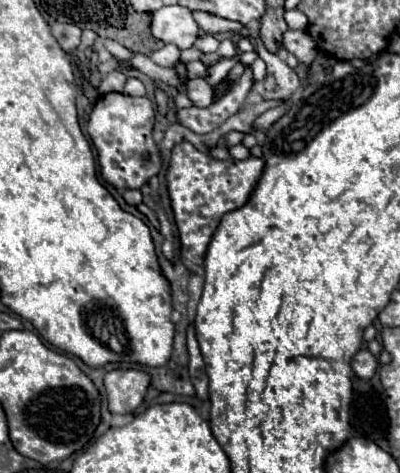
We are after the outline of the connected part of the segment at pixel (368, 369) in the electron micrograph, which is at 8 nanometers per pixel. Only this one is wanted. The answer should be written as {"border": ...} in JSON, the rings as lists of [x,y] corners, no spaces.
{"border":[[[360,349],[352,359],[352,369],[360,379],[370,379],[378,369],[378,359],[368,349]]]}

